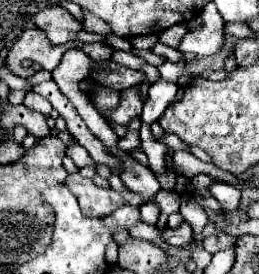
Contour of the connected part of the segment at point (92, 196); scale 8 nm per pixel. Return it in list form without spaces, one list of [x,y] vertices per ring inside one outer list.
[[[79,173],[69,175],[65,185],[77,195],[79,207],[87,217],[105,217],[105,215],[111,215],[121,205],[141,207],[145,203],[145,197],[139,193],[133,193],[133,191],[117,193],[113,189],[103,189],[95,185],[91,179],[81,177]]]

